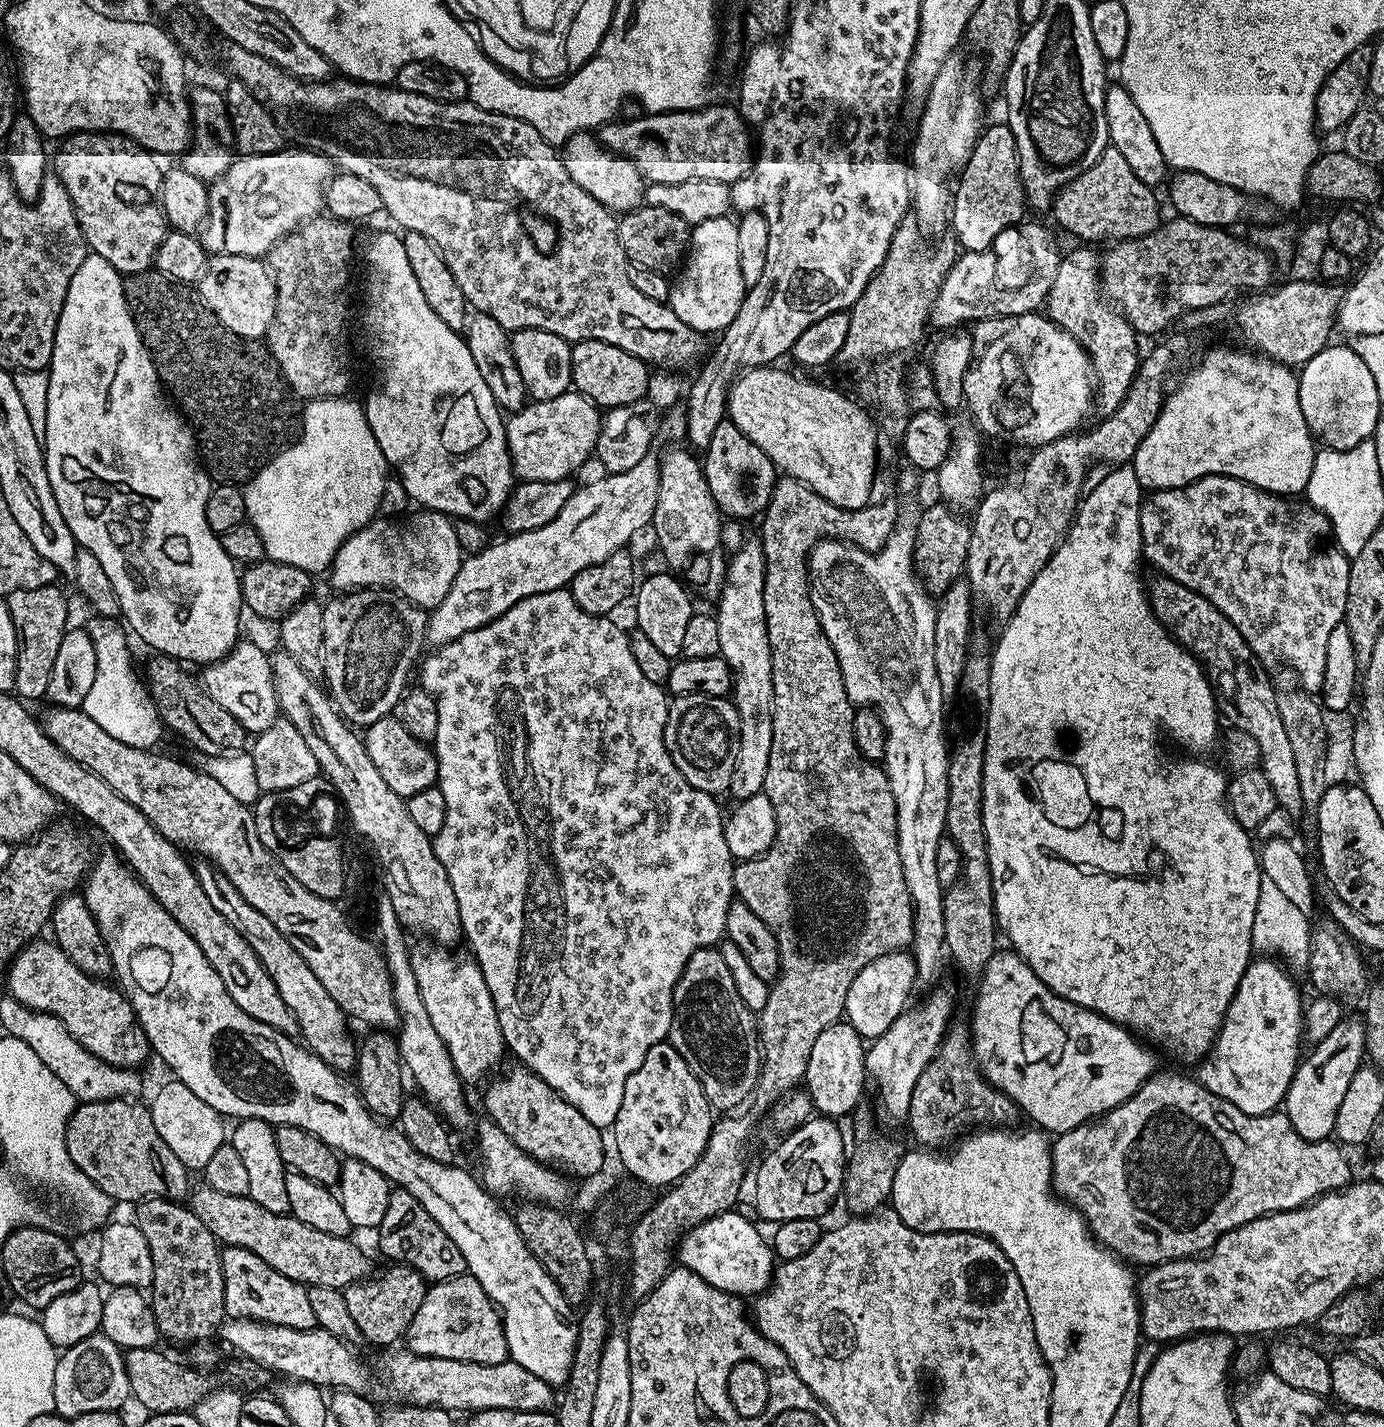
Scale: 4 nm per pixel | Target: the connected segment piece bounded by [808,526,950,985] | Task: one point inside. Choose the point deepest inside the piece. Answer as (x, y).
(879, 618)

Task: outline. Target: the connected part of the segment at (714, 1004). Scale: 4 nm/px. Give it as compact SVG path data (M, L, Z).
M719 947L698 950L686 962L674 986L667 1043L682 1054L717 1113L739 1109L736 1107L755 1093L762 1063L758 1020L738 995L738 986L734 986Z

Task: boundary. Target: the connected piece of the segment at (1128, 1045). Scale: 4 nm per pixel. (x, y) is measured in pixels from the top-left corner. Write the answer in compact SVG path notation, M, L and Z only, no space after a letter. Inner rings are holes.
M998 950L988 959L979 977L980 993L972 1008L970 1031L972 1054L980 1065L980 1074L998 1090L1002 1090L1020 1107L1037 1129L1048 1134L1074 1130L1126 1102L1157 1071L1153 1049L1141 1042L1121 1024L1113 1024L1104 1016L1080 1008L1074 1002L1054 994L1026 966L1022 957L1011 950Z

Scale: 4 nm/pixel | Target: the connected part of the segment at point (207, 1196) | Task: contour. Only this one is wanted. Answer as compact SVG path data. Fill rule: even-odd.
M203 1182L197 1184L197 1188L195 1185L190 1192L190 1207L216 1241L230 1248L241 1248L250 1250L250 1254L258 1254L266 1266L274 1266L278 1274L286 1274L286 1278L294 1282L305 1286L340 1288L357 1284L373 1271L367 1254L348 1236L322 1234L322 1230L314 1230L290 1214L258 1206L258 1202L254 1202L248 1195L222 1194L214 1190L214 1186Z

